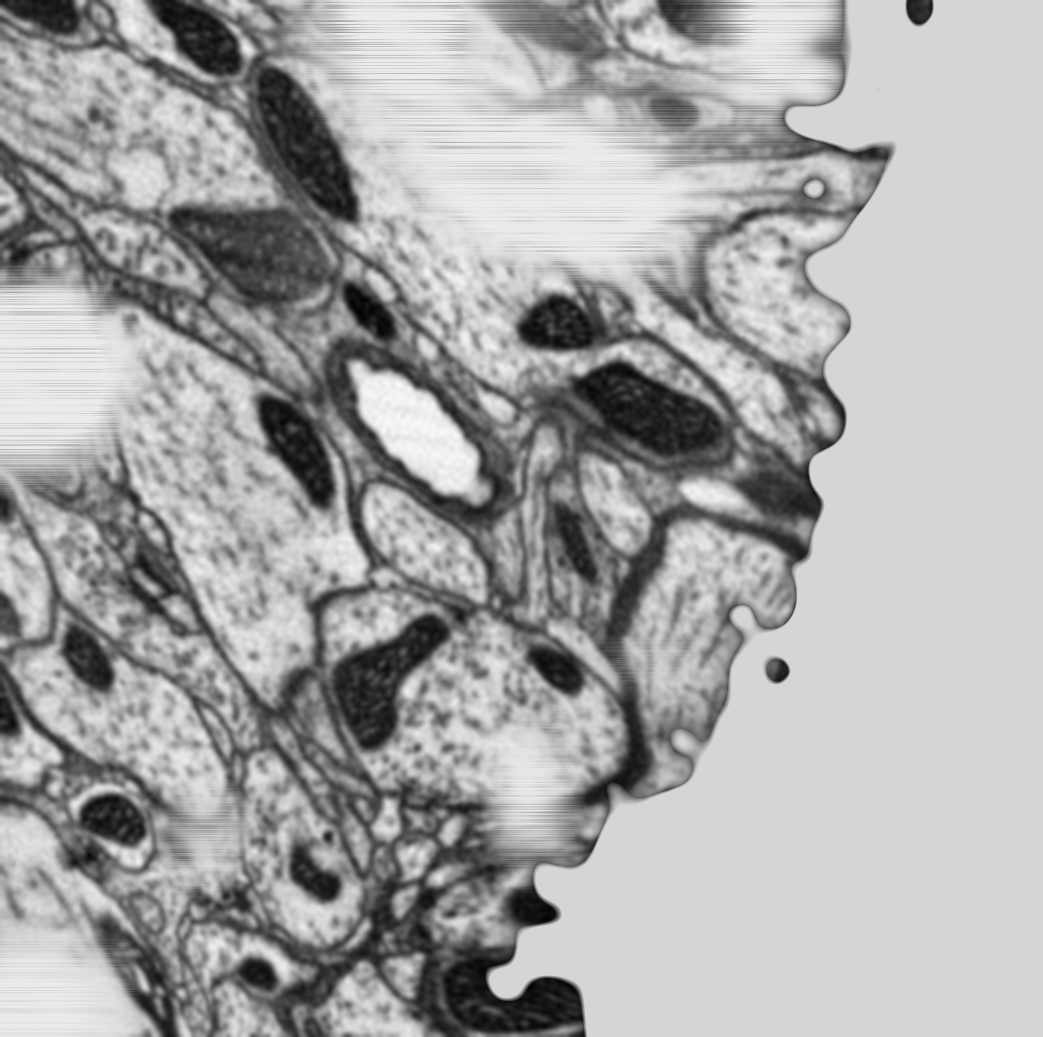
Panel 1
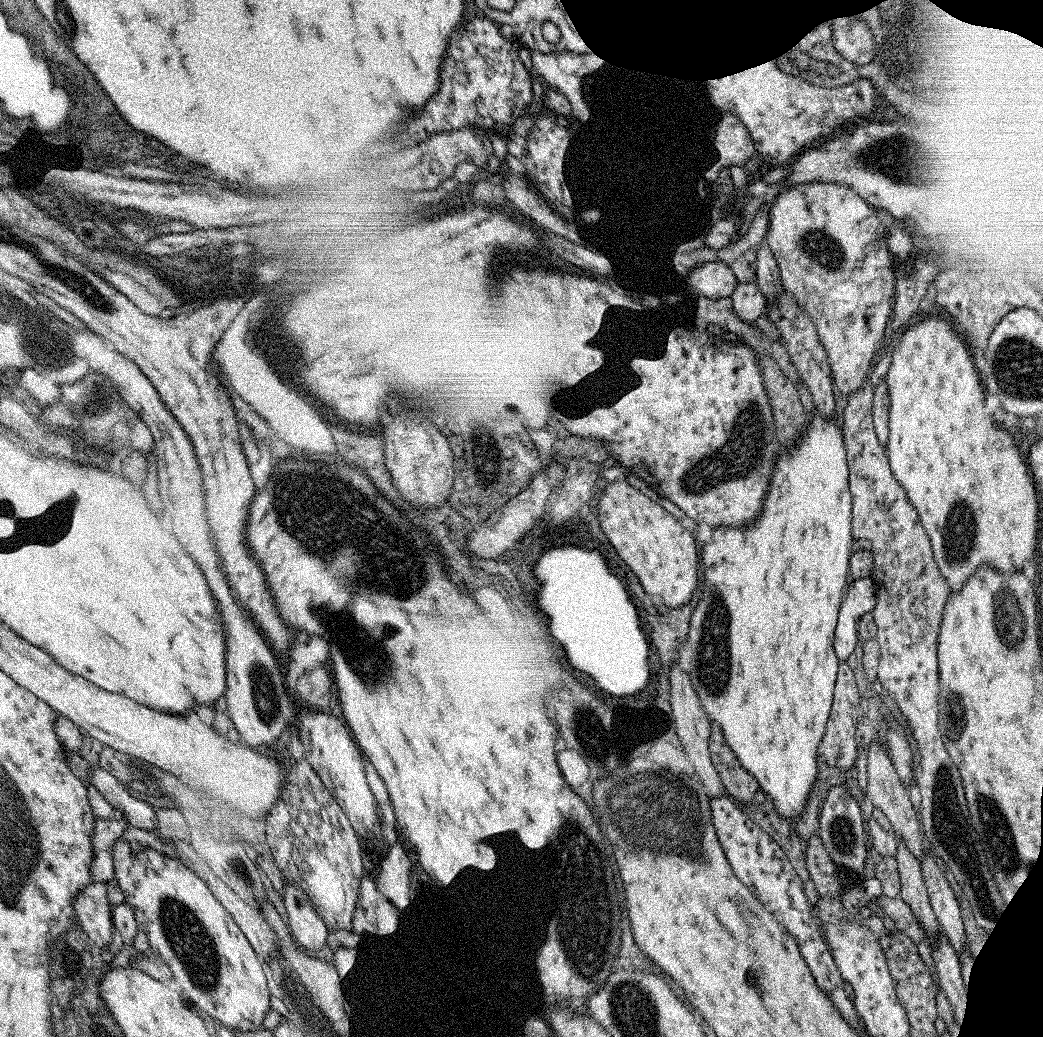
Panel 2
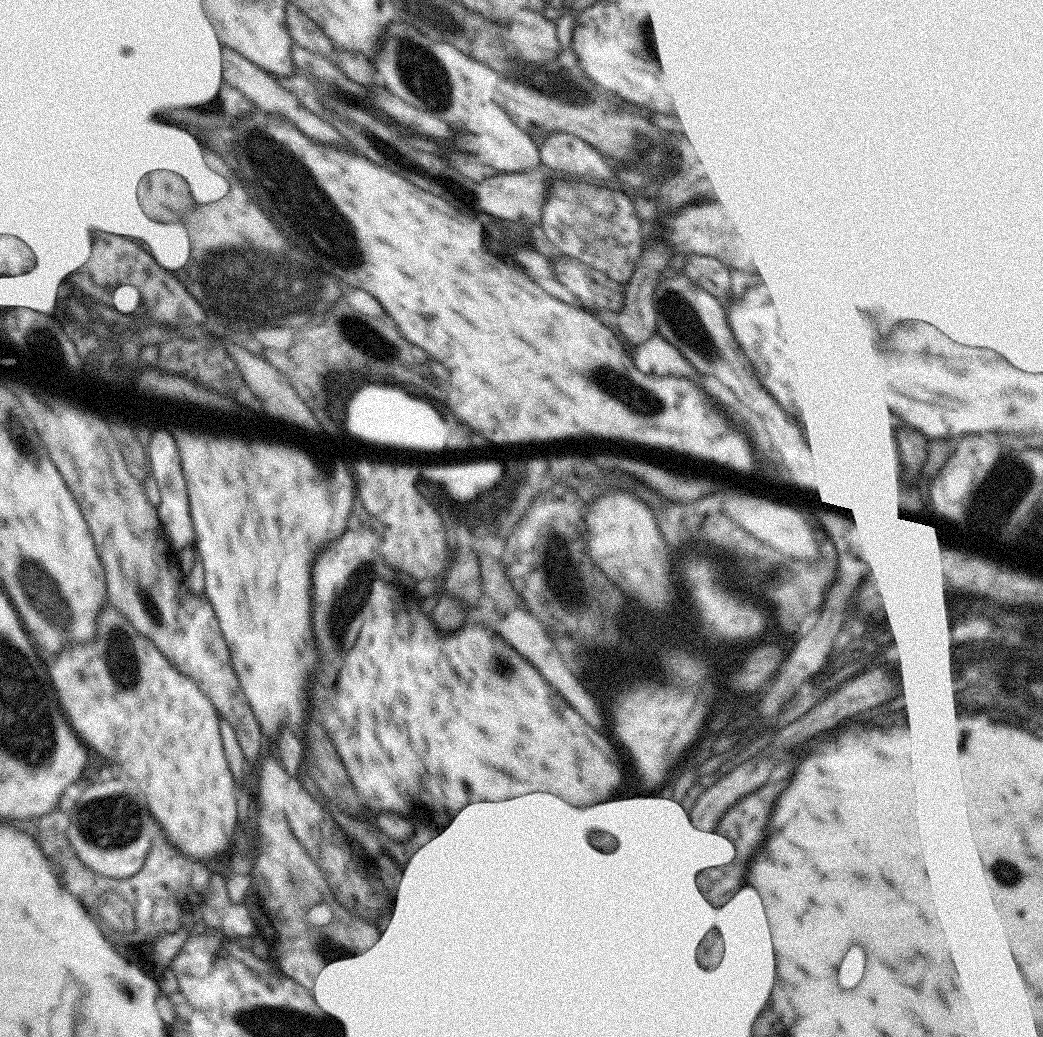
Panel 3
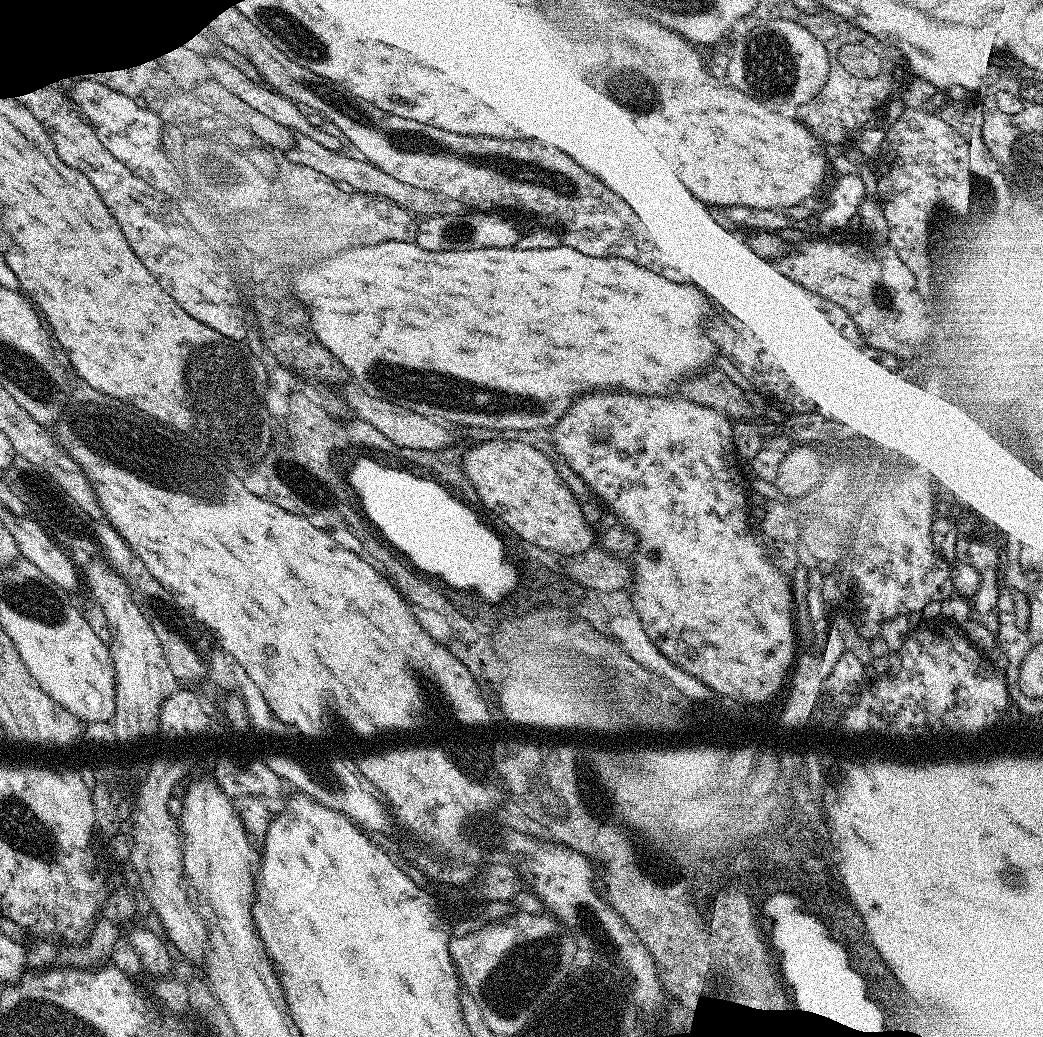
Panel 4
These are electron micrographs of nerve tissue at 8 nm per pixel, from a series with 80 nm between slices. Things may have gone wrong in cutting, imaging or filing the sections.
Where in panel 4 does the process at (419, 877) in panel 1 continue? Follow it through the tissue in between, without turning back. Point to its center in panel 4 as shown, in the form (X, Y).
(801, 472)

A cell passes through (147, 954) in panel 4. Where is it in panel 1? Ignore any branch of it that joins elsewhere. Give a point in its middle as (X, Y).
(625, 71)

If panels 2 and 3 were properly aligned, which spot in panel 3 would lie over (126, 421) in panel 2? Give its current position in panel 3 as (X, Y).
(956, 493)

